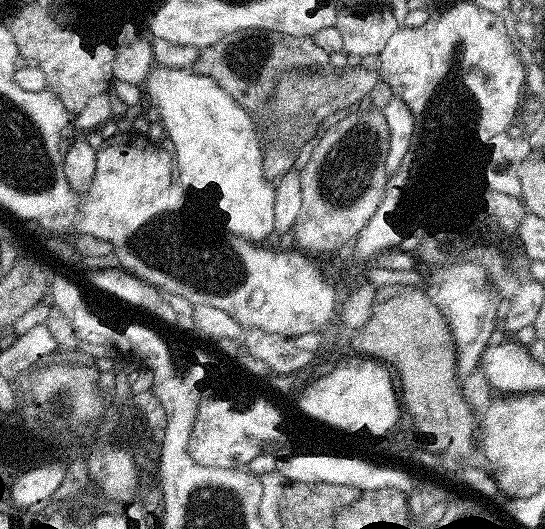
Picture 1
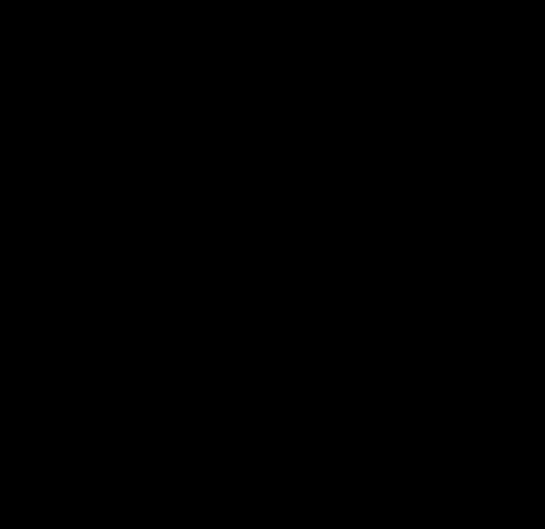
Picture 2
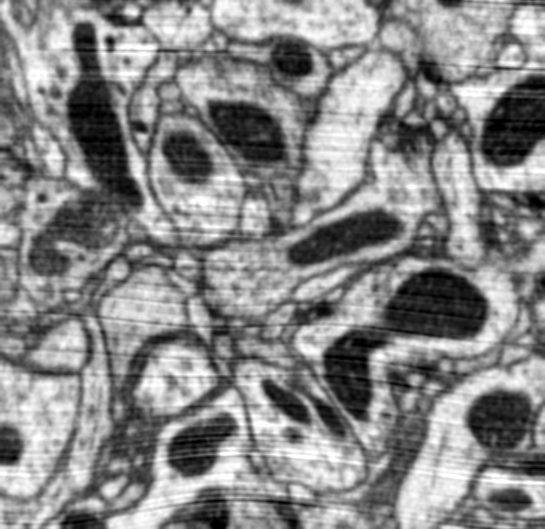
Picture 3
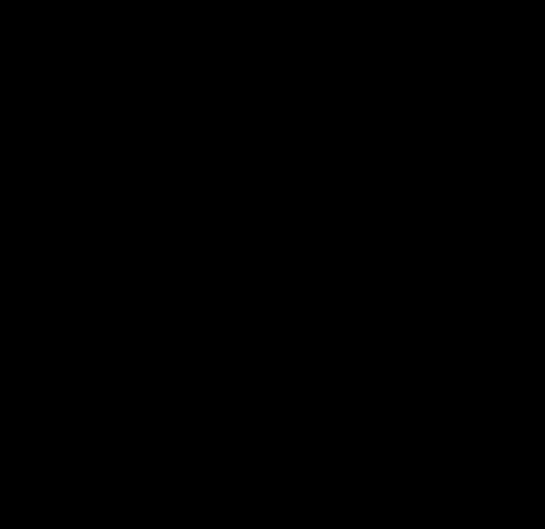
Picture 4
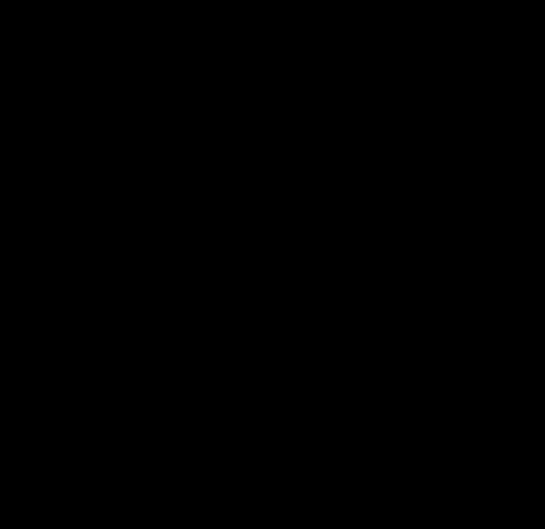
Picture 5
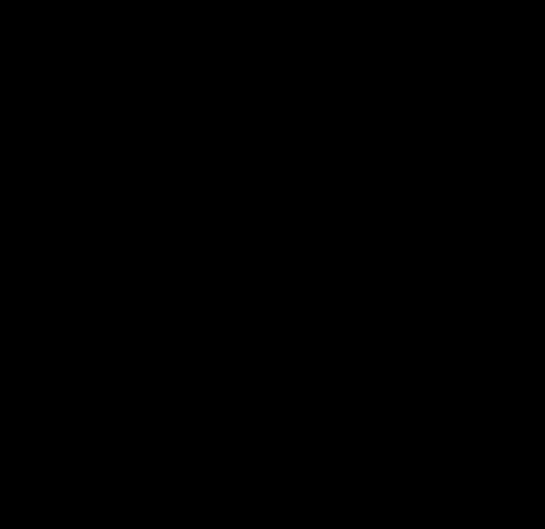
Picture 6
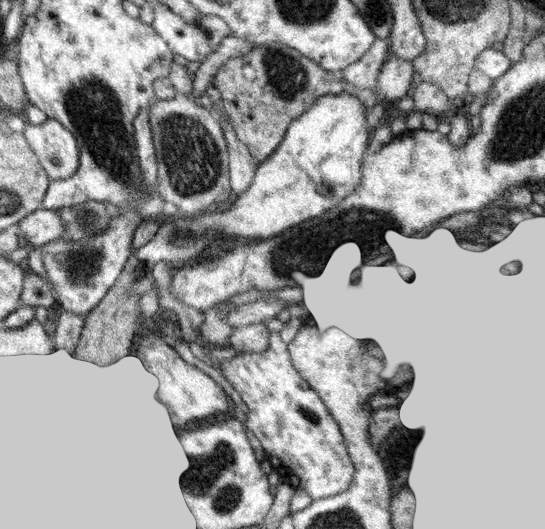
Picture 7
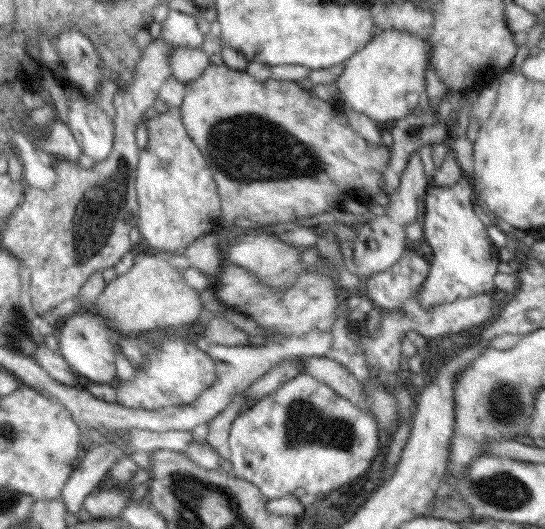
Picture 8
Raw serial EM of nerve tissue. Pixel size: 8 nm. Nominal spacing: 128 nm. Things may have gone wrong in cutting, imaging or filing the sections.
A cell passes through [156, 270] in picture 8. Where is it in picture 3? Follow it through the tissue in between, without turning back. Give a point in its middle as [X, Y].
[150, 305]

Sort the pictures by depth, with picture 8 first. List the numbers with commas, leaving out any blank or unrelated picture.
8, 3, 1, 7

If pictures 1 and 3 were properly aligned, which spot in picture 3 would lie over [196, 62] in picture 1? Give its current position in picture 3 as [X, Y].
[333, 65]

